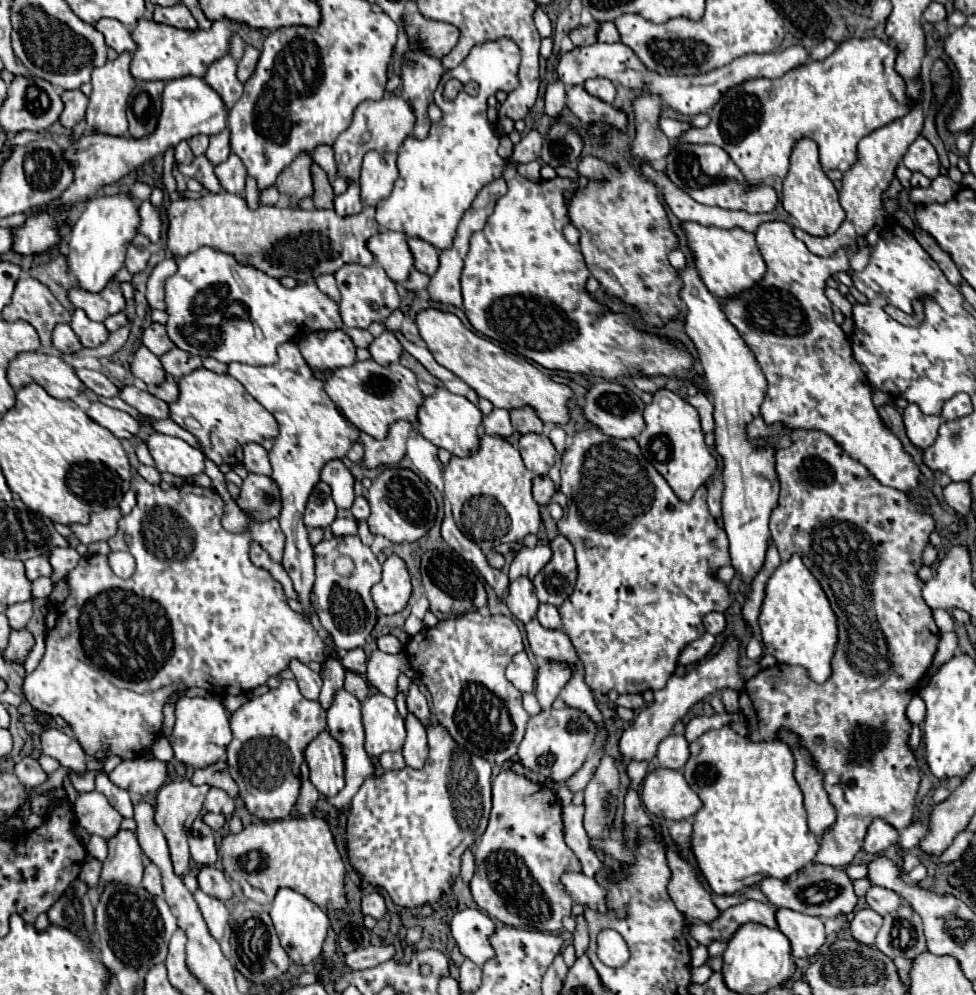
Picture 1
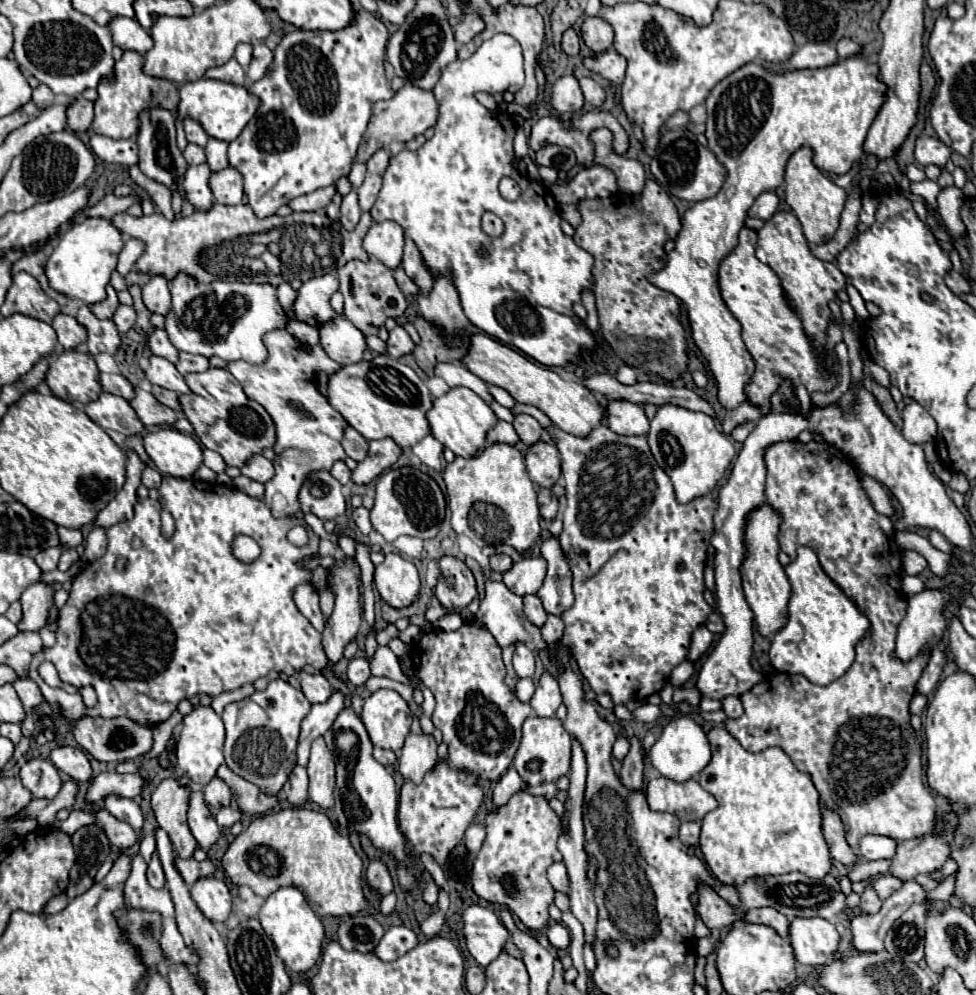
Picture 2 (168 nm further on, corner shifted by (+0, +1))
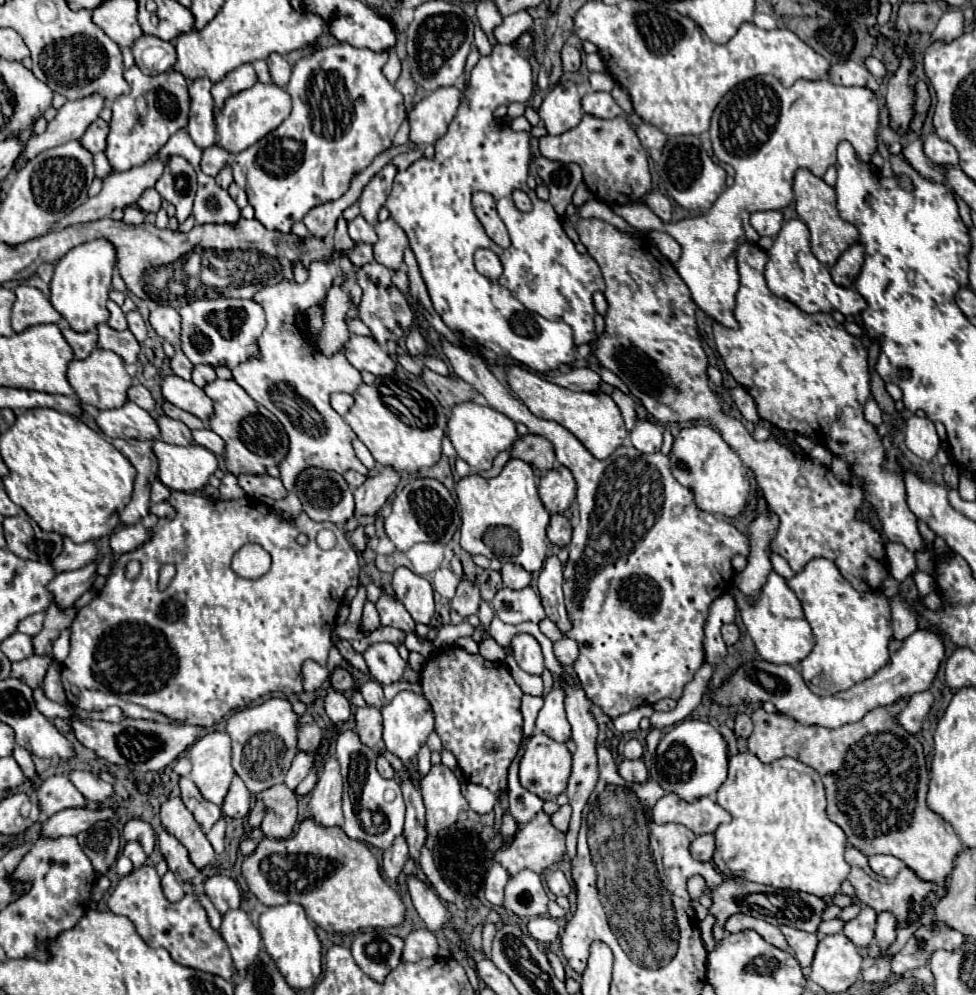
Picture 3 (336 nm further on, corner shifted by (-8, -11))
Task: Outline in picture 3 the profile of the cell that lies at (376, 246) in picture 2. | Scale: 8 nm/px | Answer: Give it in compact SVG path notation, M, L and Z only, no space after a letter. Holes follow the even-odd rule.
M392 219L376 223L374 229L378 235L378 241L374 245L374 259L390 271L398 271L404 265L402 253L408 247L406 233Z

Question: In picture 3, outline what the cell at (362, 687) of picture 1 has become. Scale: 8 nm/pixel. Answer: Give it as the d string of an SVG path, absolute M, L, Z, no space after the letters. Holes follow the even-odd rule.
M374 707L356 709L356 731L360 741L368 747L376 747L382 741L382 715Z

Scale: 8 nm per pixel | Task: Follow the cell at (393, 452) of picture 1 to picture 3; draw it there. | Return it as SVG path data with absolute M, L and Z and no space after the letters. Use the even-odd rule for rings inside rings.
M390 465L380 467L378 475L368 477L362 483L362 487L354 489L356 511L362 515L374 515L386 503L386 499L394 493L398 481L400 481L400 475L396 469L390 469Z

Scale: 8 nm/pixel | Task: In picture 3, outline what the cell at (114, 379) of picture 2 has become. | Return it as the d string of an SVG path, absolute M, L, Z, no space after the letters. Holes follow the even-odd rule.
M134 383L130 389L128 389L128 399L130 401L134 401L136 405L140 405L142 409L146 409L146 411L152 411L154 409L154 399L152 399L152 395L150 395L150 391L144 387L144 385L140 385L140 383Z

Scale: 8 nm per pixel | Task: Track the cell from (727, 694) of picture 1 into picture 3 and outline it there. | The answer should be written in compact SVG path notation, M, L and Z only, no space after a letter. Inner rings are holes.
M738 713L738 715L736 715L734 733L736 733L738 737L744 737L744 739L750 737L750 733L752 733L752 719L750 719L748 713Z

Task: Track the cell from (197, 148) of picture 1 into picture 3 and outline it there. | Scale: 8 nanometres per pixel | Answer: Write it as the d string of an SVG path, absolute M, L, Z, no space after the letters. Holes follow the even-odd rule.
M196 79L190 83L190 125L188 133L198 149L208 149L216 141L214 127L214 101L210 95L212 83L208 79Z

